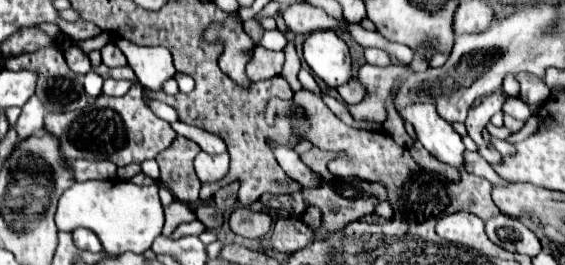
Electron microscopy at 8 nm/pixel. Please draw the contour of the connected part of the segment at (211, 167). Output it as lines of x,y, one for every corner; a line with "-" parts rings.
200,151
200,155
194,161
194,167
196,167
198,179
202,183
214,183
228,173
228,153
208,155
208,153

